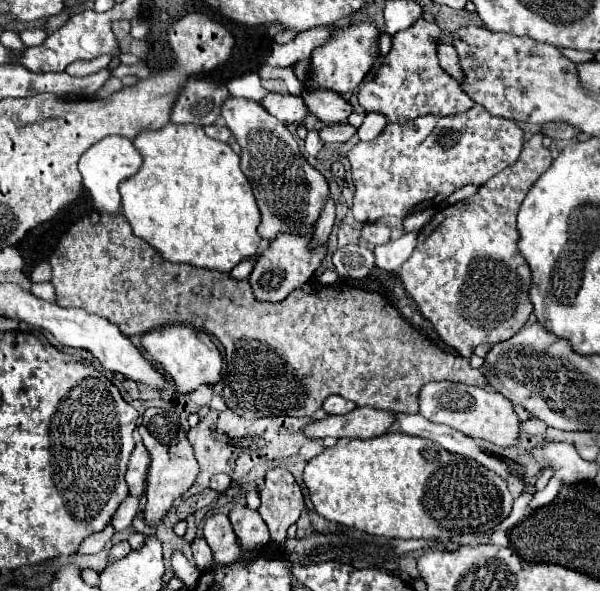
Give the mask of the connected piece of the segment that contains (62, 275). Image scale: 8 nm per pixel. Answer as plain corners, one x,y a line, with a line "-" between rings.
91,212
89,216
77,220
69,231
59,241
59,246
83,246
83,248
59,248
53,252
51,260
51,284
55,286
55,302
59,306
77,306
77,308
85,308
89,310
89,314
97,314
113,324
119,326
123,336
135,336
135,334
145,334
149,330
155,330
157,326
165,326
165,324
189,324
201,330
207,330
209,334
213,334
223,346
225,346
225,374
223,374
223,400
227,404
229,410
233,410
235,414
243,416
243,418
265,418
265,416
277,416
277,414
285,414
285,416
313,416
315,410
319,410
323,406
323,402
337,394
343,396
345,400
355,402
357,406
377,406
381,410
393,410
393,412
403,412
403,414
417,414
419,412
419,390
421,386
425,386
427,382
439,382
439,380
451,380
451,382
461,382
461,384
471,384
471,386
487,386
485,374
483,374
483,382
481,382
481,370
471,368
467,358
461,358
455,352
445,352
441,350
432,340
428,339
424,334
415,329
411,324
407,324
401,314
389,306
389,302
375,292
367,292
367,290
357,290
357,288
349,288
349,286
325,286
317,292
303,292
303,290
295,290
291,292
285,300
281,302
259,302
253,296
253,288
249,284
249,280
231,280
229,274
217,274
215,270
197,270
193,266
177,266
171,262
165,262
159,258
159,254
155,250
149,250
149,246
145,246
139,238
133,238
131,226
125,220
123,214
105,214
105,212

